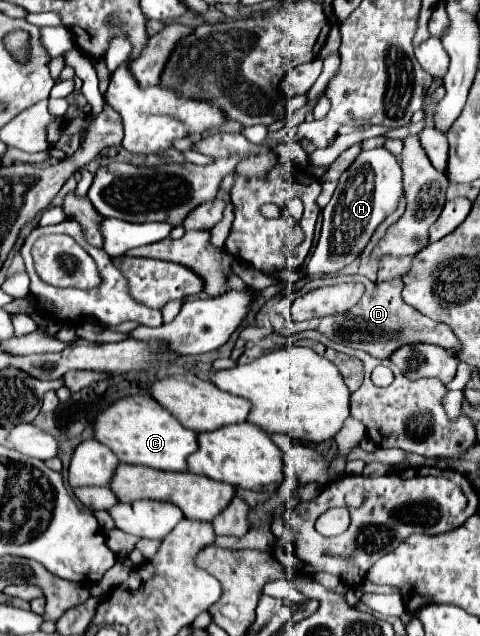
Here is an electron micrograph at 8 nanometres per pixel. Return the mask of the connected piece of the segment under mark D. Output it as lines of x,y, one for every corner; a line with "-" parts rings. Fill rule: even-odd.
359,276
359,282
365,286
365,294
355,304
347,314
337,314
337,316
327,316
327,318
313,318
307,322
299,322
295,328
297,332
301,330
317,330
323,336
327,336
333,342
341,342
345,346
351,346
355,350
363,350
375,358
389,358
399,346
403,344
417,344
417,342
429,342
447,348
449,352
455,354
455,348
459,346
459,340
451,332
449,326
441,322
433,322
431,318
419,314
413,306
405,304
401,298
401,288
403,282
401,278
395,278
391,282
369,282
367,278

